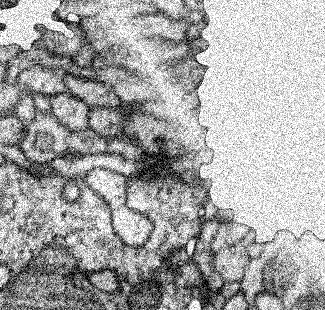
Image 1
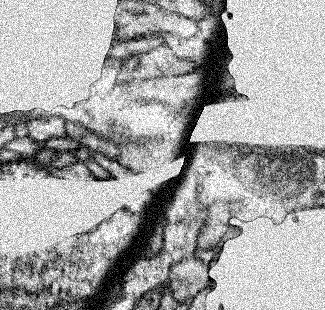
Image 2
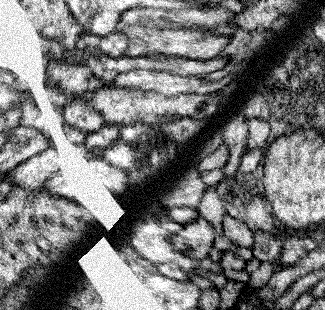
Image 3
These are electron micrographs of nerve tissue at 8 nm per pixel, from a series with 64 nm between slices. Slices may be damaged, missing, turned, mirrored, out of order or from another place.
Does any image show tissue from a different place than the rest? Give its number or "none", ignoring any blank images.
none

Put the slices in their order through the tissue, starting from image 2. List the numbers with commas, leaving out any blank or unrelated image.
2, 3, 1

